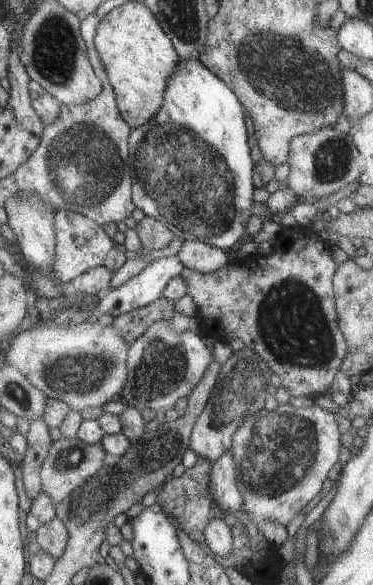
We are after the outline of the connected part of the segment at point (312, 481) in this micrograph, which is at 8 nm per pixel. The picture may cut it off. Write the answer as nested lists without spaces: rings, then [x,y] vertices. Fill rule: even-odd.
[[[291,404],[279,406],[275,411],[257,412],[235,434],[234,450],[240,464],[240,488],[246,499],[244,510],[241,514],[249,513],[254,524],[260,526],[262,521],[272,519],[288,525],[295,516],[310,509],[321,494],[333,466],[341,460],[343,452],[343,432],[339,413],[331,412],[321,406],[310,408],[297,408]]]

